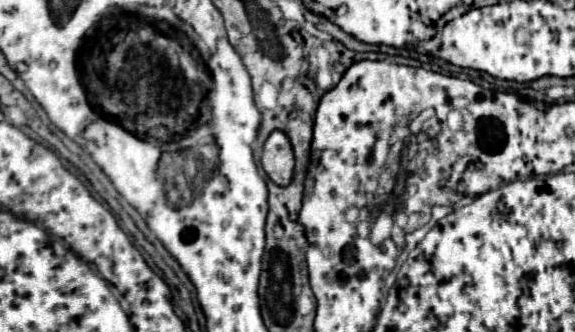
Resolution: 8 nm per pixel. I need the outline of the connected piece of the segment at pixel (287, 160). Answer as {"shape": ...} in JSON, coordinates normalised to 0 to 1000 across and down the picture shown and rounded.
{"shape":[[[475,395],[468,407],[468,419],[457,437],[454,497],[475,551],[503,557],[510,503],[513,503],[513,479],[510,479],[510,449],[506,449],[496,401]]]}

